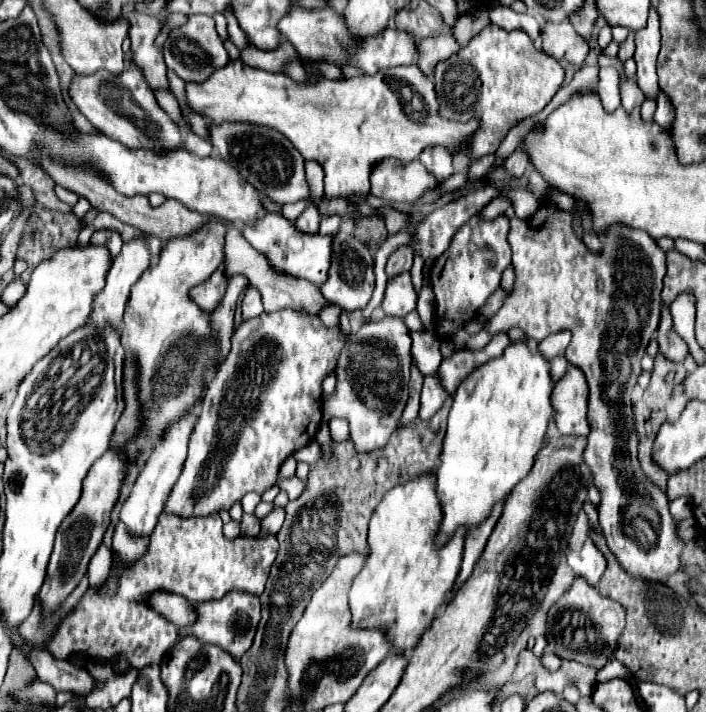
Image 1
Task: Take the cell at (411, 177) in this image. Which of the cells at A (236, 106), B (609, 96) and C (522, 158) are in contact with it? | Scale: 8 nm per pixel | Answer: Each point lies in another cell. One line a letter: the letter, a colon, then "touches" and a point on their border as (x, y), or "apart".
A: touches (383, 160)
B: apart
C: apart

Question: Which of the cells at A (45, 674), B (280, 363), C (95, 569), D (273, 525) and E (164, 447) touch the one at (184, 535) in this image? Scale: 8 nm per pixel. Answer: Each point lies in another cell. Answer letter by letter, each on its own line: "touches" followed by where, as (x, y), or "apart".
A: touches (55, 656)
B: touches (190, 517)
C: touches (106, 579)
D: touches (267, 533)
E: touches (155, 526)

